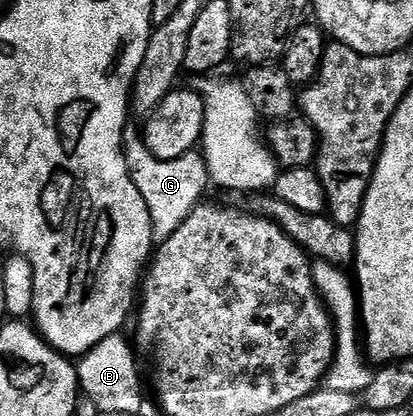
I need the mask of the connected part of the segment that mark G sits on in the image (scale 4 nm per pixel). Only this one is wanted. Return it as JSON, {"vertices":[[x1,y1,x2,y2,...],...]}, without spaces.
{"vertices":[[129,120,123,128,123,157,126,158,126,170,147,204,153,237,163,242,174,230,178,230,182,222,205,197,203,194,210,186,208,167,205,165,203,155,194,150,186,155,180,155,178,159,154,158,145,145,141,127,135,124,135,121]]}

